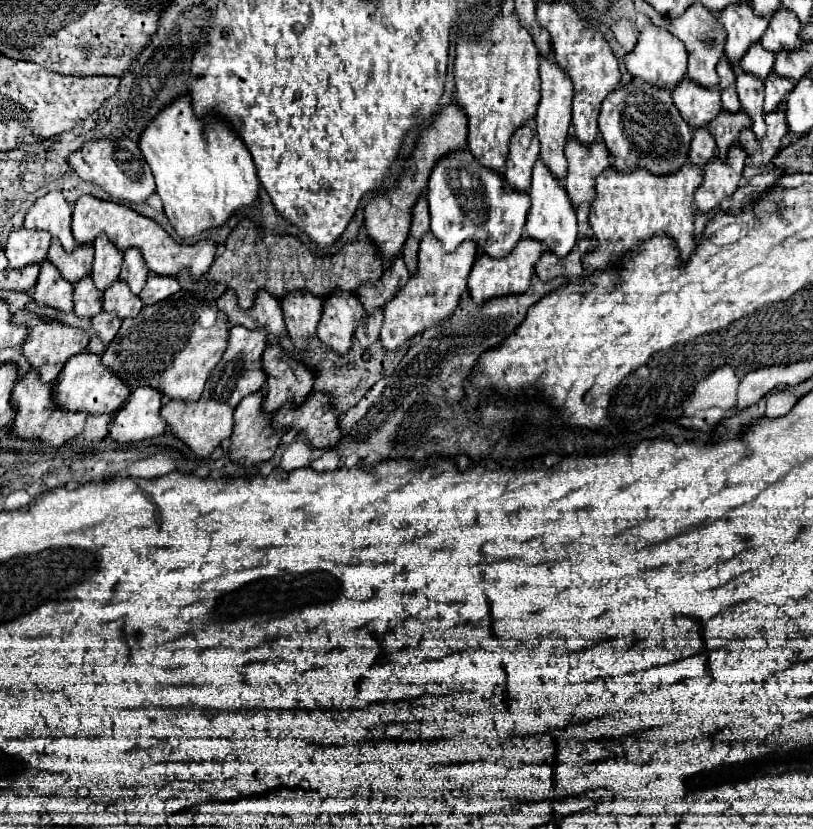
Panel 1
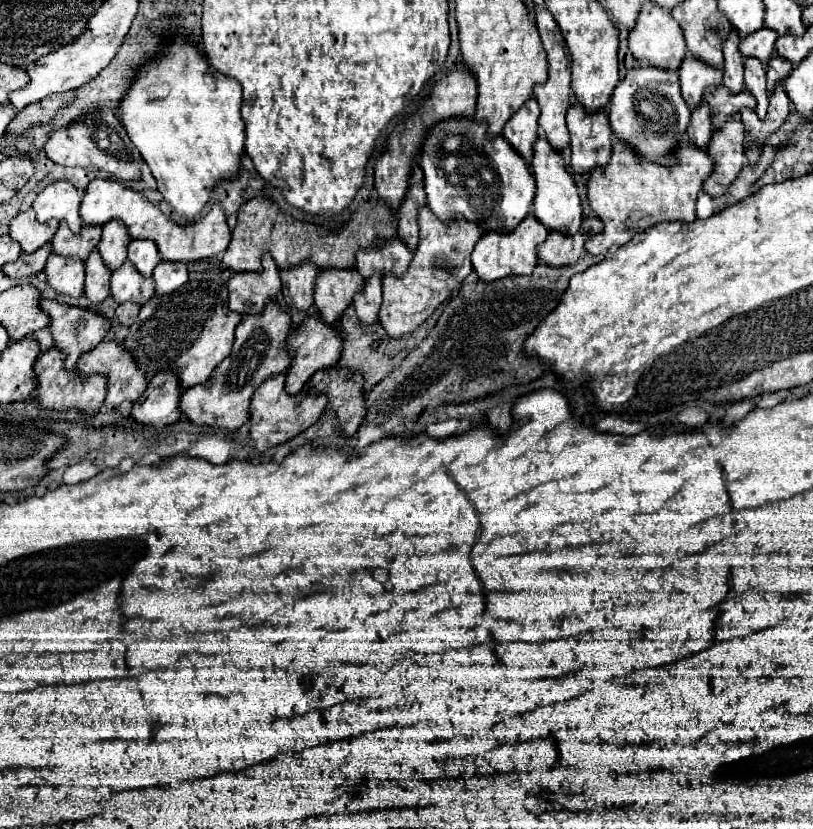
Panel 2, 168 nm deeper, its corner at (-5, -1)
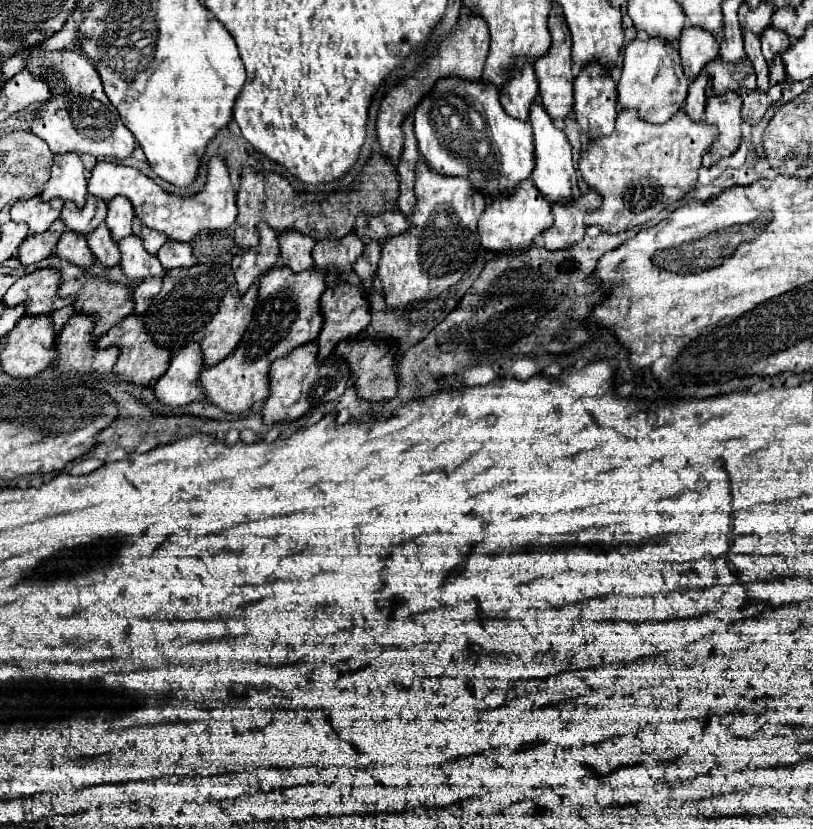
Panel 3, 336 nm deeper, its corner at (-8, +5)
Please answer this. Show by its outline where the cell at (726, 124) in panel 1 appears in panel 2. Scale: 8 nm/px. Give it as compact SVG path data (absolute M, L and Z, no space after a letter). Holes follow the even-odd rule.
M719 85L719 87L715 87L715 91L707 91L707 95L703 95L703 99L711 107L713 127L721 127L729 115L737 117L743 107L755 109L755 97L747 89L739 91L739 95L731 95L731 91L727 91L723 85Z

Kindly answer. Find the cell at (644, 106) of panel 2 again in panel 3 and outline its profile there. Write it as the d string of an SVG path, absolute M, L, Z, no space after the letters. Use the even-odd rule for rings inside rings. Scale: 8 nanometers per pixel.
M632 41L624 51L622 75L618 81L618 105L622 109L636 109L638 117L652 125L662 125L670 121L686 101L688 79L682 73L680 55L676 47L666 45L666 41Z

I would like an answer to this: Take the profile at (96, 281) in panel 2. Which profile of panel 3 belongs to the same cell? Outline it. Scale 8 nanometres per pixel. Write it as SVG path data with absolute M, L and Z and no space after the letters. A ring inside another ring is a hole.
M102 223L94 233L90 233L88 239L88 247L94 253L96 261L104 267L114 267L120 263L120 253L118 253L118 245L114 245L110 241L110 233L106 229L106 225Z

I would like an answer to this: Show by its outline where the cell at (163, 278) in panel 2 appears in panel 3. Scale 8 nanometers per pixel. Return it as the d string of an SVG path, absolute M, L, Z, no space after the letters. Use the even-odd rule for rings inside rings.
M166 241L158 251L158 259L164 269L190 269L196 265L196 257L192 255L190 245L178 245L176 241Z

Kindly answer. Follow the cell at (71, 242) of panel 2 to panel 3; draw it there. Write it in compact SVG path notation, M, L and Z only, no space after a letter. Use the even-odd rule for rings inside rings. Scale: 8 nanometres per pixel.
M88 197L82 209L78 209L76 205L70 205L68 201L64 203L64 209L62 209L62 221L70 231L88 235L106 219L106 211L108 211L106 203L98 201L96 197Z

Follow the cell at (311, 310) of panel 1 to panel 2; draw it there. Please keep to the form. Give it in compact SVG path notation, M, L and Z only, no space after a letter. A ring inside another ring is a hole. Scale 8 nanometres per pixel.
M307 261L289 269L281 269L281 283L283 283L283 297L287 307L305 311L313 305L313 285L315 275L319 273L317 267Z

